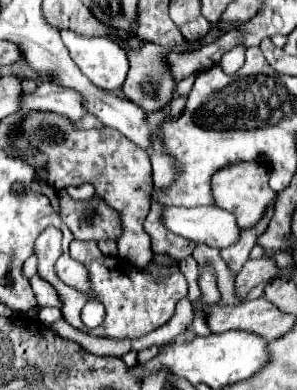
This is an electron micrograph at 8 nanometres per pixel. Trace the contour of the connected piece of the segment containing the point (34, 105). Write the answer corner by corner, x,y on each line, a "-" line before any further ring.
54,82
40,84
34,94
22,96
22,110
50,110
64,114
70,120
82,120
88,110
82,106
82,96
66,86
54,86

